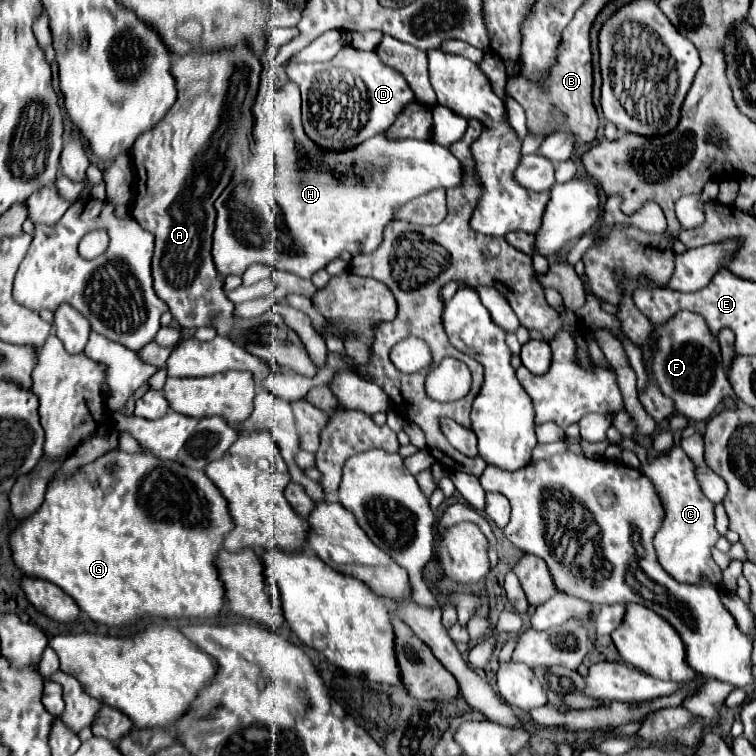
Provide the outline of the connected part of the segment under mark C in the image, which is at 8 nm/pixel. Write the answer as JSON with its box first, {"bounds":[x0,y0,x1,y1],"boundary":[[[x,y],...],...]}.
{"bounds":[642,446,726,594],"boundary":[[[674,446],[652,464],[646,464],[642,472],[654,484],[654,490],[664,506],[664,520],[660,532],[654,536],[654,548],[660,566],[664,566],[664,570],[680,584],[700,584],[706,578],[714,588],[718,588],[720,574],[720,592],[724,594],[726,586],[722,580],[722,570],[710,556],[712,546],[720,538],[714,528],[714,504],[702,494],[698,482],[694,480],[694,466],[686,452],[680,446]]]}

